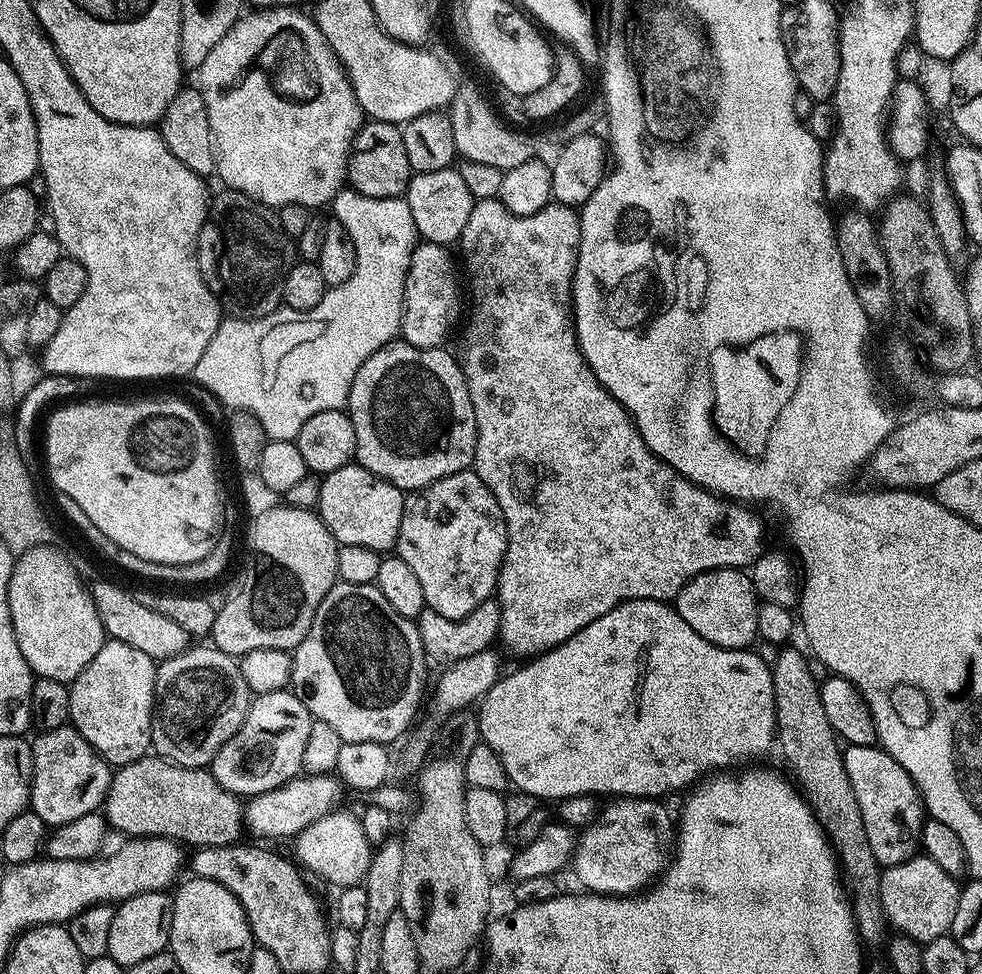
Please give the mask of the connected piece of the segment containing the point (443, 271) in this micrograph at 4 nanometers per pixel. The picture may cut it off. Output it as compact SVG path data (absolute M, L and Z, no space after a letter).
M423 241L412 251L404 287L401 339L416 349L432 349L445 345L444 340L455 326L462 310L460 286L451 249L442 244Z

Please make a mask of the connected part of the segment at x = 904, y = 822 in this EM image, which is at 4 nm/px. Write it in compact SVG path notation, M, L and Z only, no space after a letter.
M849 744L843 749L843 754L846 774L850 778L850 786L854 786L854 798L858 798L858 810L862 810L862 823L866 826L866 836L869 838L874 858L884 868L890 868L917 855L920 848L920 831L926 819L926 809L910 774L906 774L906 770L898 766L896 759L879 746Z

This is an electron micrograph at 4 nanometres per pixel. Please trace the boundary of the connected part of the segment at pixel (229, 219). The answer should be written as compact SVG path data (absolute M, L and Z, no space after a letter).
M220 190L211 201L210 216L216 219L224 239L224 253L220 256L223 311L237 320L257 320L275 312L281 307L286 274L290 274L294 263L294 240L282 230L279 215L246 194Z

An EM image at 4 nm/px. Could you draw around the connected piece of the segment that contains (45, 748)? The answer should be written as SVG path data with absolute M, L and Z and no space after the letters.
M65 726L58 730L39 733L32 746L31 811L42 818L45 826L59 826L82 818L82 814L97 811L108 797L113 769L82 738L79 730Z

